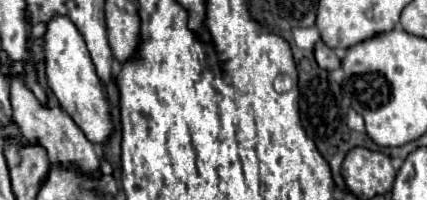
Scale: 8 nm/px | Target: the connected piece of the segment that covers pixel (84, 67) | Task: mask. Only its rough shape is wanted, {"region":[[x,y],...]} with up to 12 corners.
{"region":[[69,17],[47,23],[47,83],[91,143],[113,105]]}

